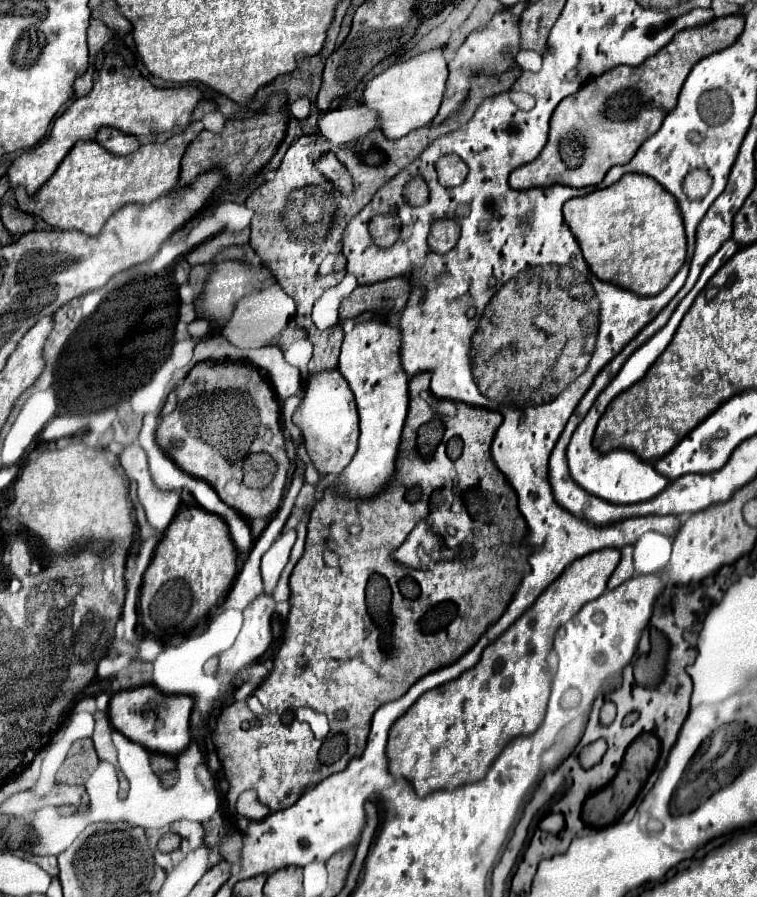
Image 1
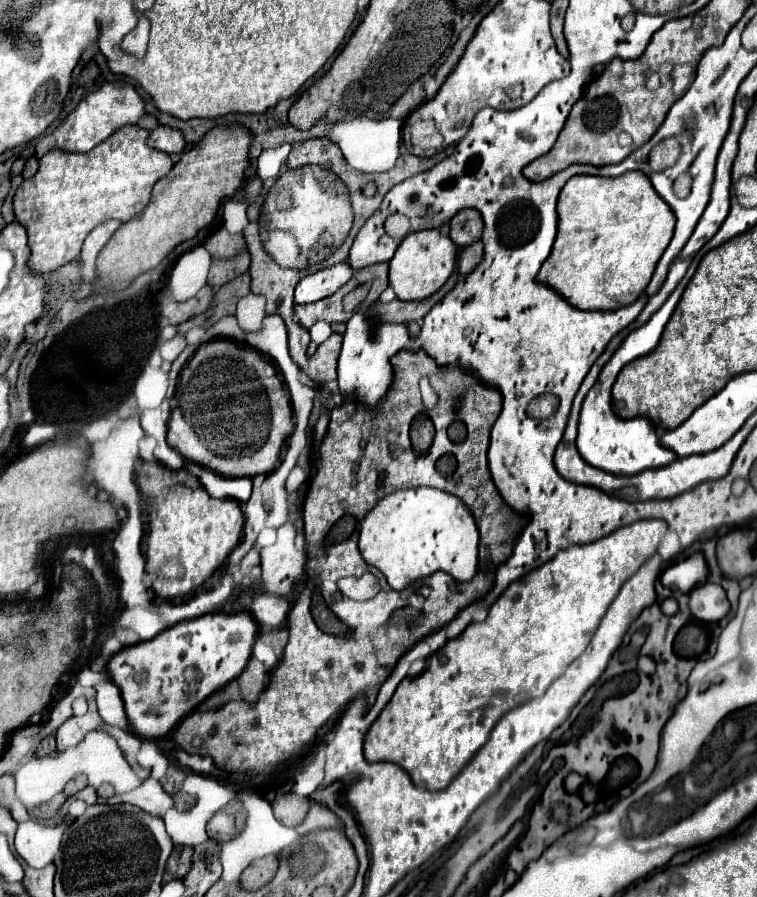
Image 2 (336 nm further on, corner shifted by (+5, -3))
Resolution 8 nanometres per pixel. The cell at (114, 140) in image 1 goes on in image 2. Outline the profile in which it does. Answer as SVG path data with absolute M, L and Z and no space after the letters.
M159 126L157 130L153 130L147 138L147 144L155 150L173 154L173 152L181 152L185 148L185 140L183 134L179 130L173 130L169 126Z

